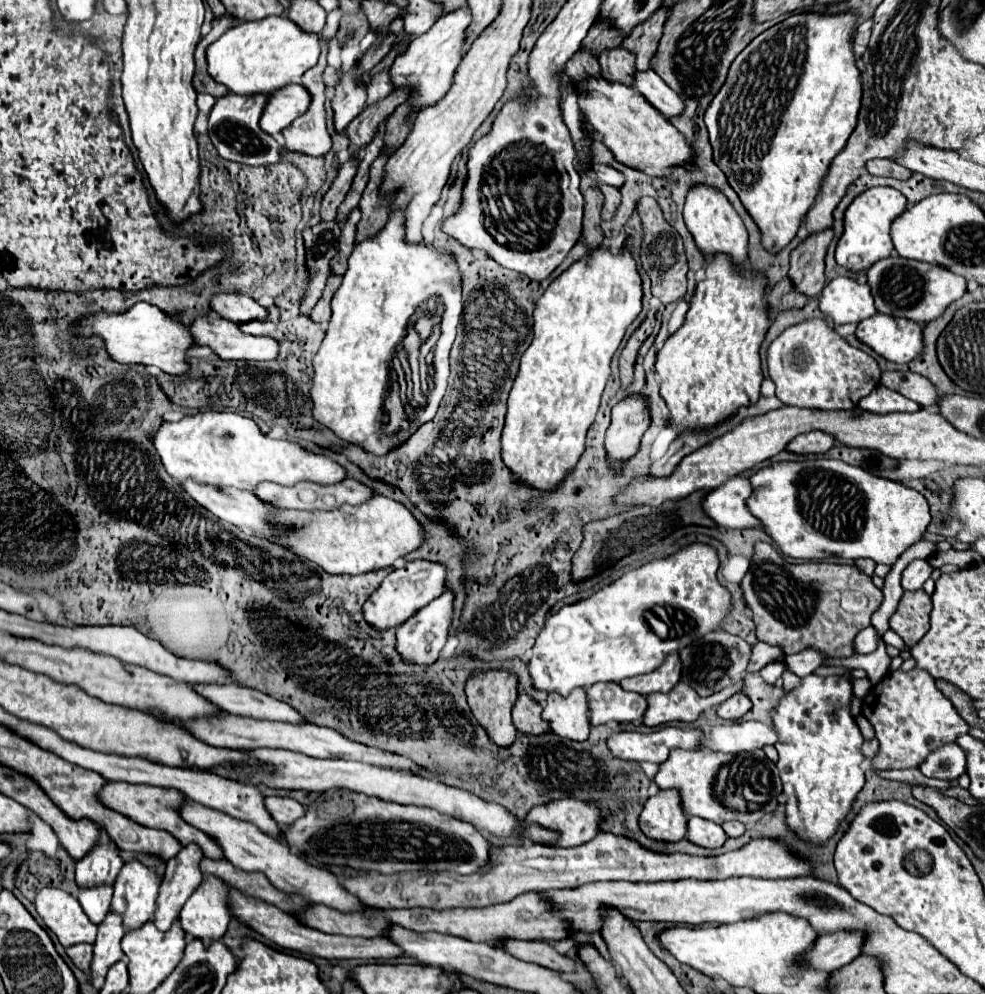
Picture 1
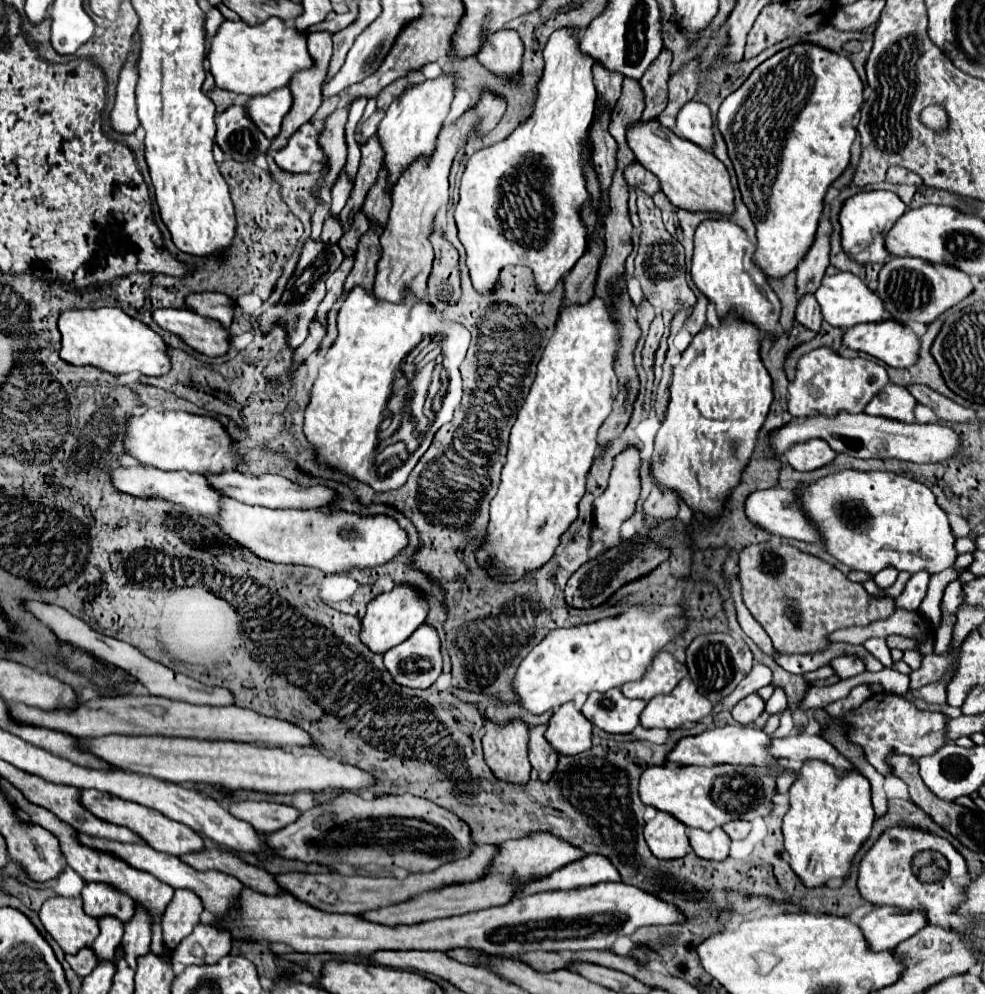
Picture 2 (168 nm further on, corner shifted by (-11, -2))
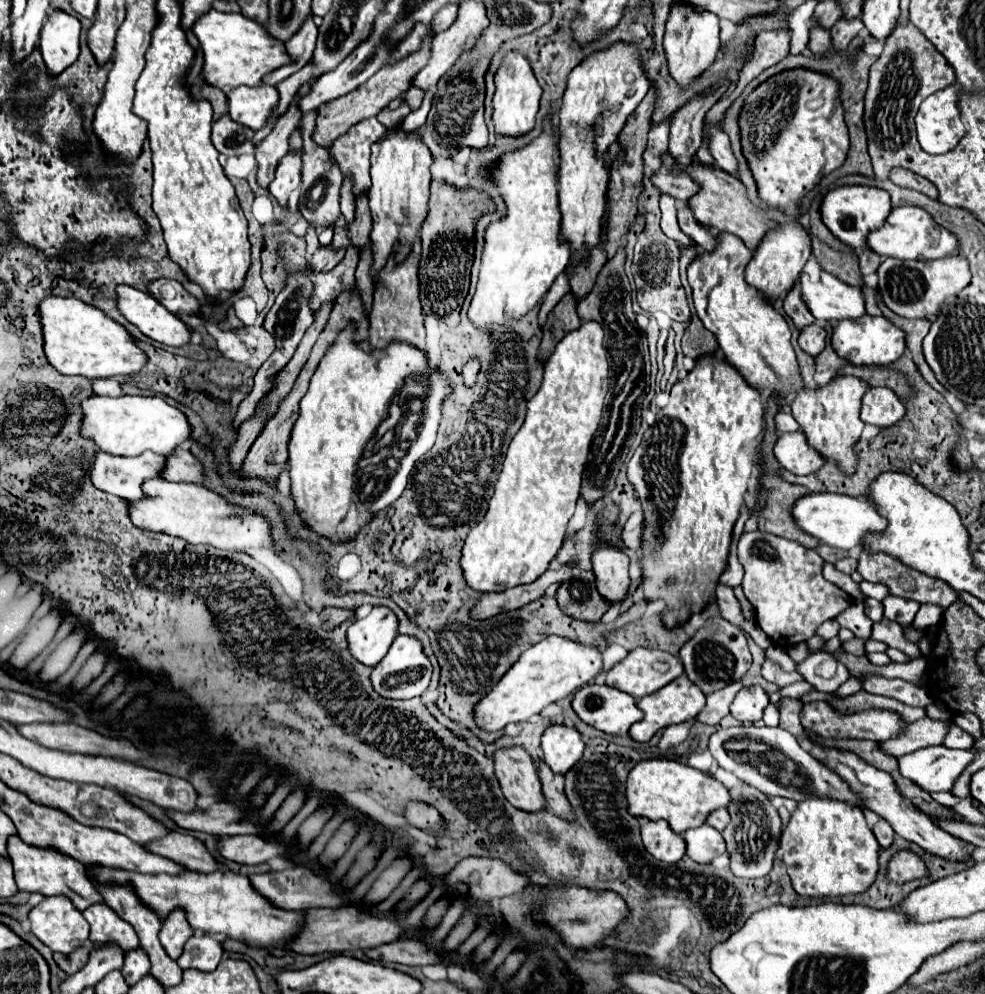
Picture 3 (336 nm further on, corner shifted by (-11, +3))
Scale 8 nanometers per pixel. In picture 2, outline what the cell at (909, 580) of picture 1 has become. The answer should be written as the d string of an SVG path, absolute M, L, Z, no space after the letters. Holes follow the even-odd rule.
M924 572L914 574L914 576L908 580L904 592L894 600L894 606L896 606L896 608L902 608L902 610L908 610L908 612L918 610L920 602L922 602L924 596L926 596L928 580L930 580L930 576L924 574Z

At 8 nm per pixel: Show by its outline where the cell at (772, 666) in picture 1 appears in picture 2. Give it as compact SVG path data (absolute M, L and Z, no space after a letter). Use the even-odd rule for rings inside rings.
M776 688L774 694L772 694L772 698L766 702L764 712L768 716L774 716L774 714L782 714L784 710L786 710L786 694L782 692L782 688Z

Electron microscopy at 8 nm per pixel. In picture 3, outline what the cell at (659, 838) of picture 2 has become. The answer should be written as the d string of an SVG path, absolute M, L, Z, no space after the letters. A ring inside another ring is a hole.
M648 821L642 827L642 843L652 857L664 863L676 863L686 853L684 837L672 833L668 821Z

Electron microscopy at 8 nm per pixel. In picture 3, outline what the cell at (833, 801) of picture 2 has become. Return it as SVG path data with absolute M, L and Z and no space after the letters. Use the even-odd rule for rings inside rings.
M806 797L798 801L796 811L792 813L788 825L780 837L784 845L784 863L788 867L788 875L792 879L792 887L796 893L806 897L836 897L848 893L862 893L866 891L878 871L878 841L864 819L864 811L858 805L844 803L832 797Z

